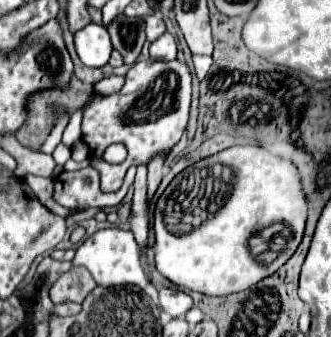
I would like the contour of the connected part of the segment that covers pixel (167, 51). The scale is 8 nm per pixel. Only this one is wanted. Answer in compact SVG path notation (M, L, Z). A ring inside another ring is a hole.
M165 32L163 36L159 36L159 38L151 44L149 52L151 52L151 58L153 58L153 60L175 60L175 58L177 58L175 38L173 38L169 32Z

